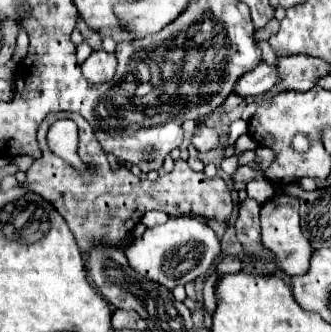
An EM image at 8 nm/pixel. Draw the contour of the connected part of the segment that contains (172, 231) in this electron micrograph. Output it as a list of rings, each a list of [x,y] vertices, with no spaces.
[[[169,217],[165,225],[147,229],[143,237],[135,239],[129,247],[125,247],[125,255],[131,267],[167,289],[191,283],[195,281],[195,277],[205,275],[219,253],[221,245],[217,235],[203,219],[197,217]]]

